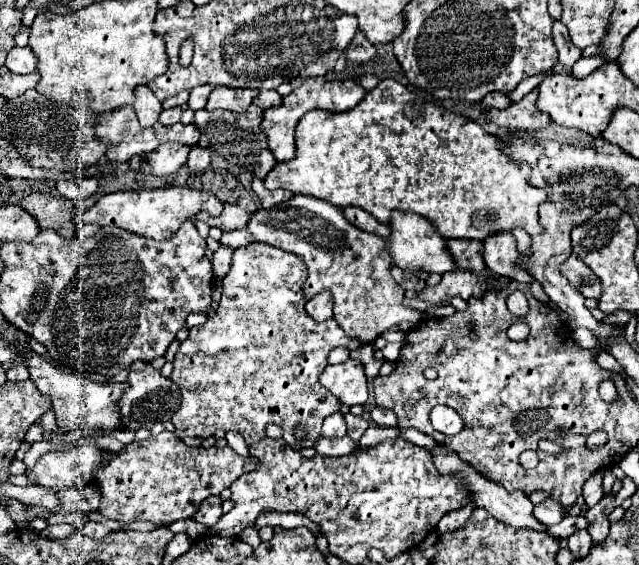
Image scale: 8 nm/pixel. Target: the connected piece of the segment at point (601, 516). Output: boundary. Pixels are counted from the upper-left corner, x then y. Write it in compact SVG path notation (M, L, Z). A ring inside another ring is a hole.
M607 493L601 497L601 501L597 505L593 505L591 509L587 509L585 517L589 521L587 531L593 537L593 543L599 543L601 539L605 539L605 535L609 533L609 513L607 513L607 505L611 505L615 501L615 493Z

